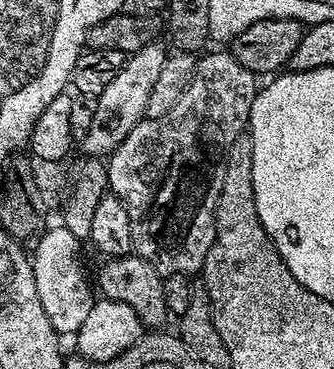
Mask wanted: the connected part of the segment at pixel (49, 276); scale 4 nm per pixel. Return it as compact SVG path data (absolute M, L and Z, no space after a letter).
M64 225L51 228L39 241L35 253L32 252L33 276L36 293L43 305L48 321L58 334L76 334L95 302L92 282L81 259L82 242Z

